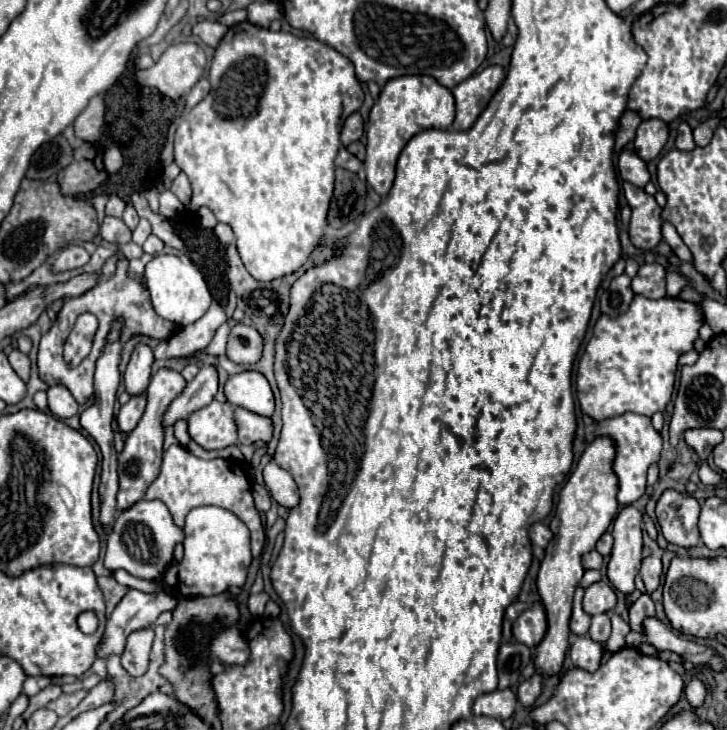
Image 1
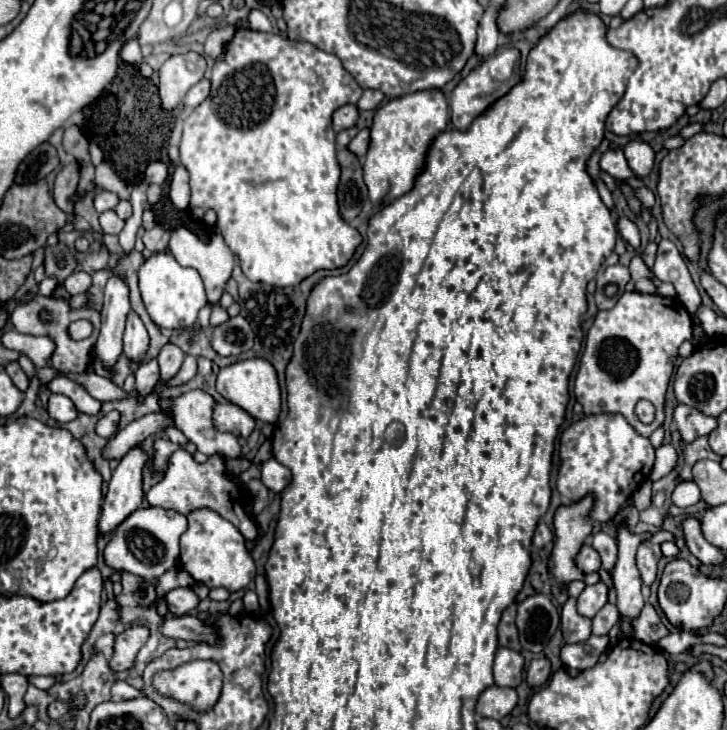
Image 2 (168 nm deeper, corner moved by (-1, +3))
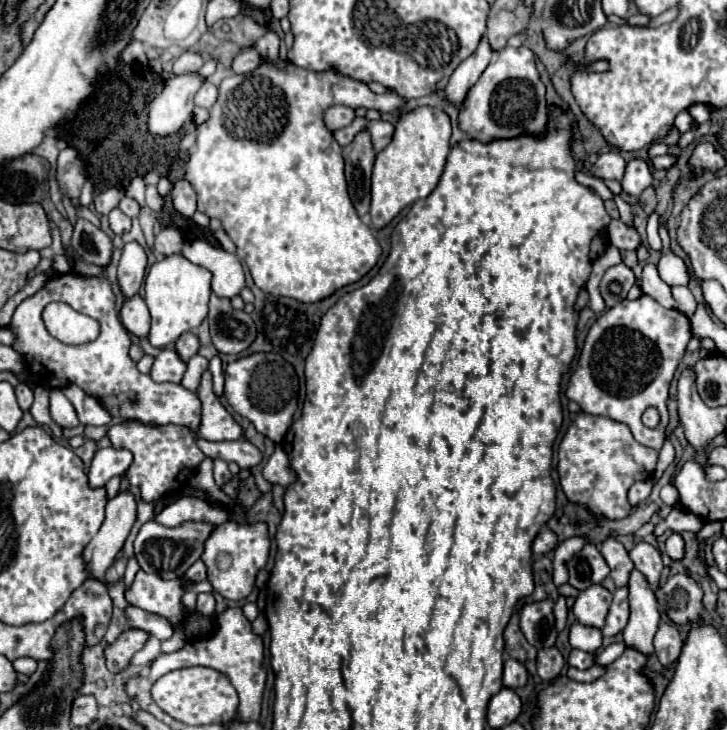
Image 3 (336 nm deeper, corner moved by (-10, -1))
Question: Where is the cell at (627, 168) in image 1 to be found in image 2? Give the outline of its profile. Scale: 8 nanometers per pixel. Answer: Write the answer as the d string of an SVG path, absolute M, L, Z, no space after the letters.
M610 148L608 152L602 154L600 158L600 168L604 172L608 172L610 176L614 176L616 180L628 180L628 178L634 178L634 172L632 168L628 166L626 162L626 156L620 148Z

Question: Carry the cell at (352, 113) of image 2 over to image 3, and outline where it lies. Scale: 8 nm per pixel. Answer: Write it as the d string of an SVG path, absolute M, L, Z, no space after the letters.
M329 106L325 110L325 126L331 132L345 128L347 124L351 124L353 118L355 118L355 112L353 112L353 108L347 108L347 106Z

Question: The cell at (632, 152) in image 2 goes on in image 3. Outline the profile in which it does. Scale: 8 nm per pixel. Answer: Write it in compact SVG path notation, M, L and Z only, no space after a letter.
M631 160L627 164L627 170L625 170L625 176L621 180L621 188L625 194L629 196L639 196L647 186L651 186L653 182L653 176L651 176L651 166L643 160Z

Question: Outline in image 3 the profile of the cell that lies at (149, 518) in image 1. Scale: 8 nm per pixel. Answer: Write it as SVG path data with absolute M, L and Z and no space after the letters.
M149 520L141 526L135 538L135 558L139 560L139 566L145 572L159 574L161 578L177 578L185 574L187 568L201 558L205 540L213 530L215 530L215 524L207 524L207 522L185 522L177 528L167 528L157 524L155 520Z

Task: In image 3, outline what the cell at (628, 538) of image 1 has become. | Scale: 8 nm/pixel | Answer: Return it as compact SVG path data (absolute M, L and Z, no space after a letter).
M633 570L629 578L629 604L631 604L631 618L623 630L625 646L635 648L645 656L651 656L653 636L659 628L661 614L657 610L657 600L651 586L647 584L645 576L637 570Z

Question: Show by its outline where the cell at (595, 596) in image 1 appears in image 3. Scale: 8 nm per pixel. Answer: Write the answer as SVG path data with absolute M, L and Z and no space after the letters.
M593 584L591 588L579 592L573 604L573 614L579 624L591 626L591 628L603 628L607 610L611 604L611 592L599 584Z

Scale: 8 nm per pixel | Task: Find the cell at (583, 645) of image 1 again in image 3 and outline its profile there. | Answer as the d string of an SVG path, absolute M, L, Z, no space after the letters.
M571 650L567 662L569 662L569 666L575 666L579 670L587 670L587 668L593 666L593 658L595 658L593 654L587 654L587 652L581 652L581 650Z

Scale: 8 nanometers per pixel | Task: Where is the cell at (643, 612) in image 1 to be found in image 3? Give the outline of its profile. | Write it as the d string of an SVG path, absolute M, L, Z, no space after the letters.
M661 624L655 634L655 654L661 664L673 664L679 658L683 638L671 624Z

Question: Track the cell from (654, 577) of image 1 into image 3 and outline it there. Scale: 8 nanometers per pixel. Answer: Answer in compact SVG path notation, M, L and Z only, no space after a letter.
M637 542L629 552L629 556L635 564L635 570L639 570L651 586L657 586L663 572L663 560L659 550L647 542Z

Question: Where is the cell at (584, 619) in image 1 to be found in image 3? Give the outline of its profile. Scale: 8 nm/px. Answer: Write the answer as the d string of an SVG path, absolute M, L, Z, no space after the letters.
M575 622L571 626L571 630L569 630L569 642L571 642L573 648L579 648L579 650L589 652L589 654L595 654L601 648L603 634L597 628L589 628L589 626L583 626L583 624Z

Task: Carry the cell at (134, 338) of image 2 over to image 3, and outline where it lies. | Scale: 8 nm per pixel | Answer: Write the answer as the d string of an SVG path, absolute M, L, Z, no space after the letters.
M135 294L135 296L131 296L131 298L125 298L119 312L121 312L121 322L123 322L123 326L125 326L133 336L145 338L145 336L149 334L151 318L149 318L149 310L147 310L145 300L143 300L139 294Z

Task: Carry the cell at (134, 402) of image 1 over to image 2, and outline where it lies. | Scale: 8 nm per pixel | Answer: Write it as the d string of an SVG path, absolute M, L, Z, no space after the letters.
M156 360L142 362L138 372L136 372L136 392L138 392L138 402L142 402L148 394L152 394L154 386L158 384L158 364Z

